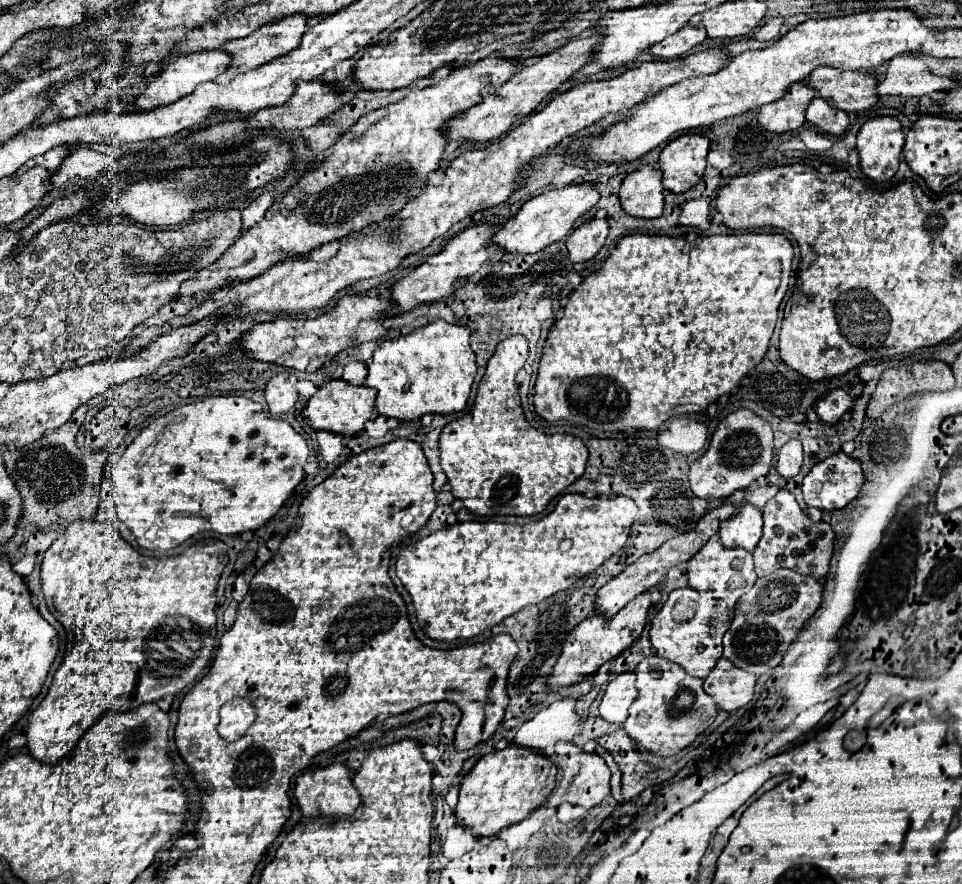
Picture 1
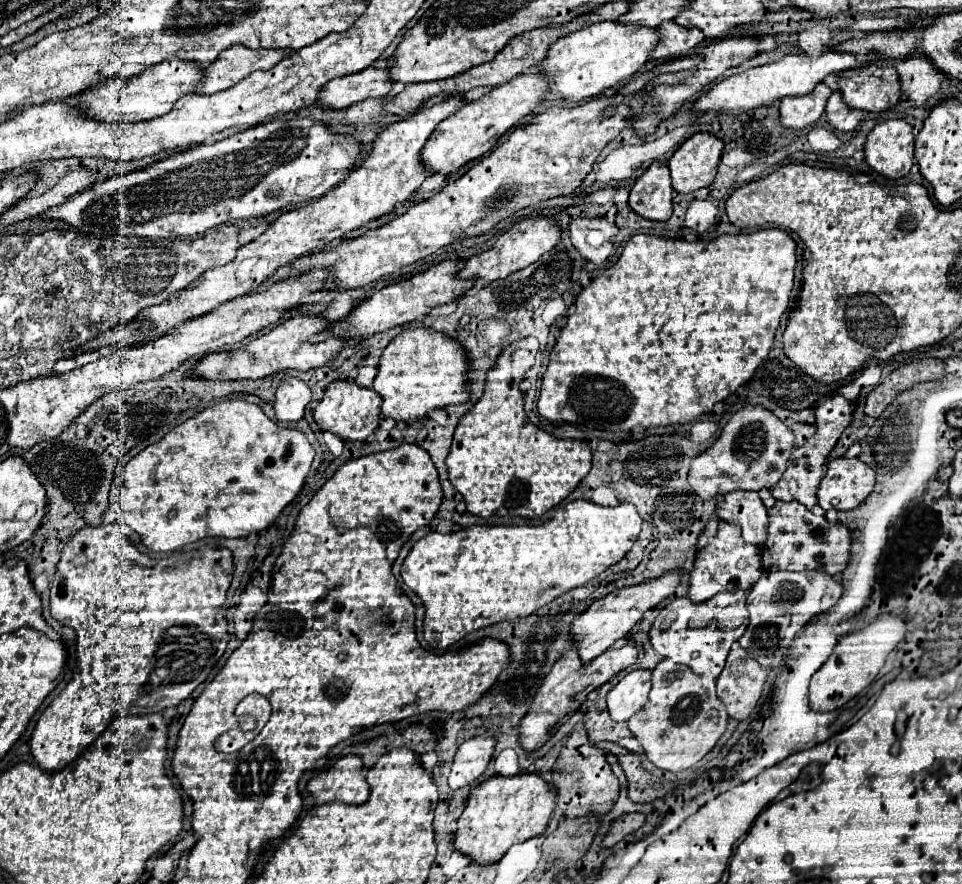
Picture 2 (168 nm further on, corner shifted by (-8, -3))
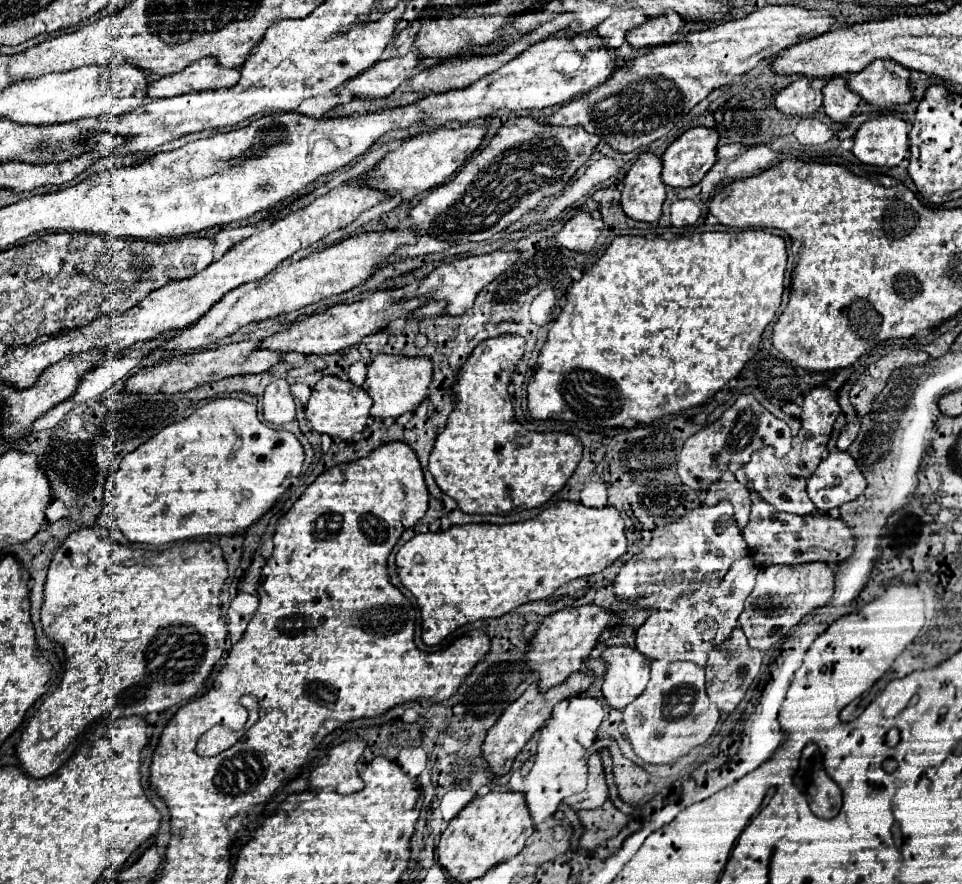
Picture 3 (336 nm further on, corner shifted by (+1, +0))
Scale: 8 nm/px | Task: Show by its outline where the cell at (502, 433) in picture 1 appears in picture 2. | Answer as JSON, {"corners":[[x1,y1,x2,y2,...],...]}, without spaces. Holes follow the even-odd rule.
{"corners":[[525,337,505,347,485,377,483,397,461,417,447,455,449,483,463,495,467,511,479,517,539,517,559,505,589,473,591,449,585,441,555,439,537,429,523,411,519,383,535,363,539,341]]}

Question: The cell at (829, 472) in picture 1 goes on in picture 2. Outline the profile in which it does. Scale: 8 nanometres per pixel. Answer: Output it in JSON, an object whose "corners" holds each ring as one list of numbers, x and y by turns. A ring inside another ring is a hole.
{"corners":[[837,457,827,463,825,477,817,491,821,509,849,511,863,503,875,485,875,471,859,459]]}

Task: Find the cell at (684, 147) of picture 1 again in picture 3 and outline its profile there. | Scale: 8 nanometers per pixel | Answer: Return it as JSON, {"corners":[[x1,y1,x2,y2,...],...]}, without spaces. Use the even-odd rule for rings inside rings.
{"corners":[[712,128,686,130,662,156,662,182,670,188,698,184,716,162,716,144,718,134]]}

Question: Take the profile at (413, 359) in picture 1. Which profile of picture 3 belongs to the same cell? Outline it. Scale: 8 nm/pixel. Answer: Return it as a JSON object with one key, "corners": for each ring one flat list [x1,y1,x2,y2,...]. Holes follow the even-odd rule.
{"corners":[[378,354,372,364,368,364,368,374,364,390,374,400,370,416,374,418,398,418,406,412,414,412,428,398,428,384,432,384,432,360,428,356,396,356]]}

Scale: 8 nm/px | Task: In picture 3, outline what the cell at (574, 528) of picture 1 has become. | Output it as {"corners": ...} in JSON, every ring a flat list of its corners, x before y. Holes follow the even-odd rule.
{"corners":[[558,500,536,518,516,524,460,524,442,532,416,534,396,554,396,568,400,582,418,600,422,612,422,642,434,646,464,624,498,618,526,602,550,598,558,586,580,576,602,572,624,552,626,534,620,510,612,506,586,508,580,502]]}

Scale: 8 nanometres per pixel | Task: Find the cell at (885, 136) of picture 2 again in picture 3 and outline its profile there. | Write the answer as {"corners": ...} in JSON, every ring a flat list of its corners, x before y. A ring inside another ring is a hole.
{"corners":[[880,116,864,122,856,136,852,154,872,166,898,166,908,154,908,126,896,116]]}

